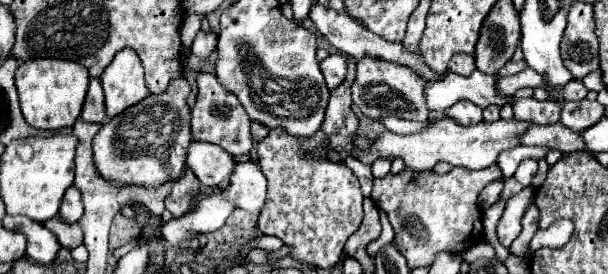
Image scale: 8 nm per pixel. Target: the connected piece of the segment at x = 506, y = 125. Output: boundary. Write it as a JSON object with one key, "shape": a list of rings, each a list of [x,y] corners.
{"shape":[[[444,118],[444,120],[436,120],[434,124],[430,124],[428,130],[420,132],[420,134],[410,134],[410,136],[400,136],[394,132],[384,132],[368,152],[354,152],[354,156],[364,162],[364,164],[372,164],[378,156],[384,156],[388,160],[400,156],[404,158],[404,164],[414,168],[414,170],[432,170],[436,162],[448,162],[452,166],[464,166],[470,170],[482,170],[488,168],[492,164],[496,164],[496,158],[510,150],[520,146],[522,140],[522,132],[526,132],[532,124],[530,122],[522,122],[522,120],[496,120],[496,122],[478,122],[472,126],[462,126],[458,122],[454,122],[452,118]]]}

